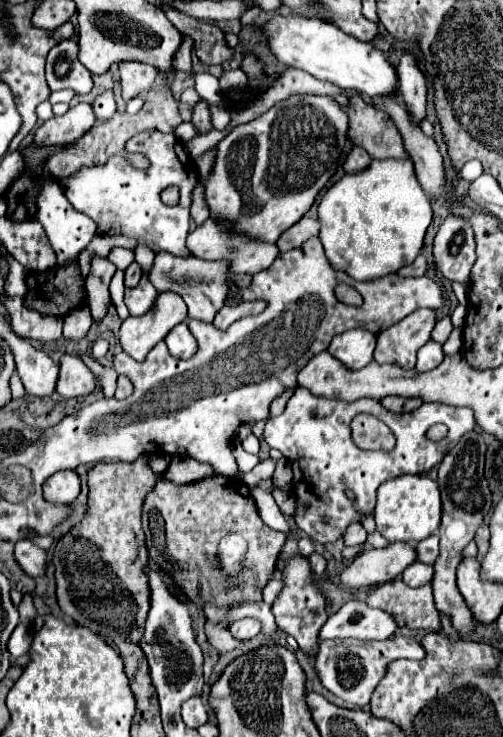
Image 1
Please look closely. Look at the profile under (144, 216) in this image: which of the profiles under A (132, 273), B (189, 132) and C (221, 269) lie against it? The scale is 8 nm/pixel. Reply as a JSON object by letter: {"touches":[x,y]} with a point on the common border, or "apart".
{"A":"apart","B":{"touches":[177,138]},"C":{"touches":[163,250]}}

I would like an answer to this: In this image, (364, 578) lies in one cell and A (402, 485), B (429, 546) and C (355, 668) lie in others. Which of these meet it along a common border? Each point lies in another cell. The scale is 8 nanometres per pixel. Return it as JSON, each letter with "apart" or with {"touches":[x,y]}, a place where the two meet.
{"A":{"touches":[401,541]},"B":{"touches":[416,552]},"C":"apart"}

